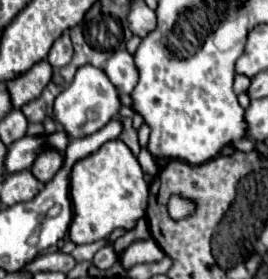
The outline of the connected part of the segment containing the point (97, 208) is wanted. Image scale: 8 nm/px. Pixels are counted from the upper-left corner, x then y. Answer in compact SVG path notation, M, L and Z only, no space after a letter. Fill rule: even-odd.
M110 140L98 152L74 164L70 174L70 196L74 208L70 240L74 244L86 244L108 238L116 228L134 228L146 214L148 184L132 150L122 140Z

